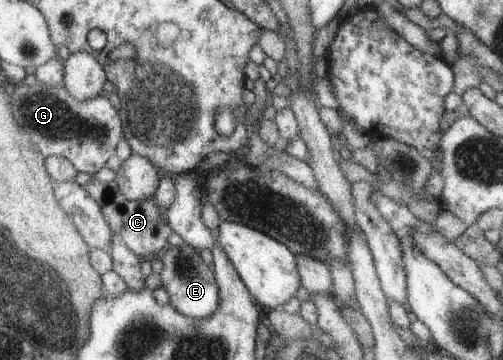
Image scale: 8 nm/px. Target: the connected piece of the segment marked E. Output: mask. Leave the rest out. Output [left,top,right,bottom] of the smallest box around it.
[158,244,219,320]

